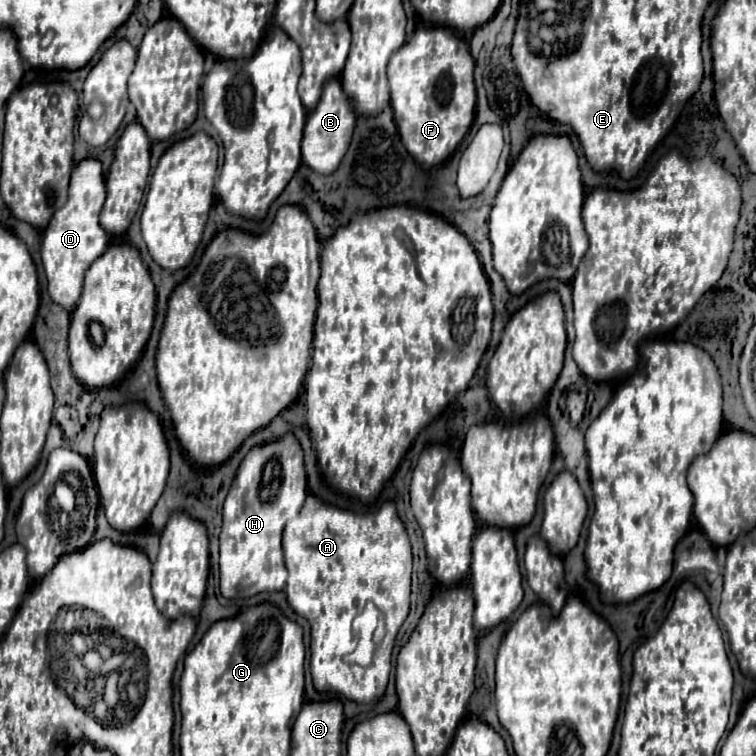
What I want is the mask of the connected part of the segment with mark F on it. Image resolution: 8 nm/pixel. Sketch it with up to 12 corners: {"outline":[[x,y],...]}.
{"outline":[[451,28],[391,56],[395,124],[423,166],[475,114],[475,60]]}

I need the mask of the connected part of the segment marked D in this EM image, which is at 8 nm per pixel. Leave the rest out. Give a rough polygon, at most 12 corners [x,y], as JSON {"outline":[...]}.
{"outline":[[101,162],[75,164],[67,204],[43,230],[41,260],[55,304],[73,310],[101,228]]}

